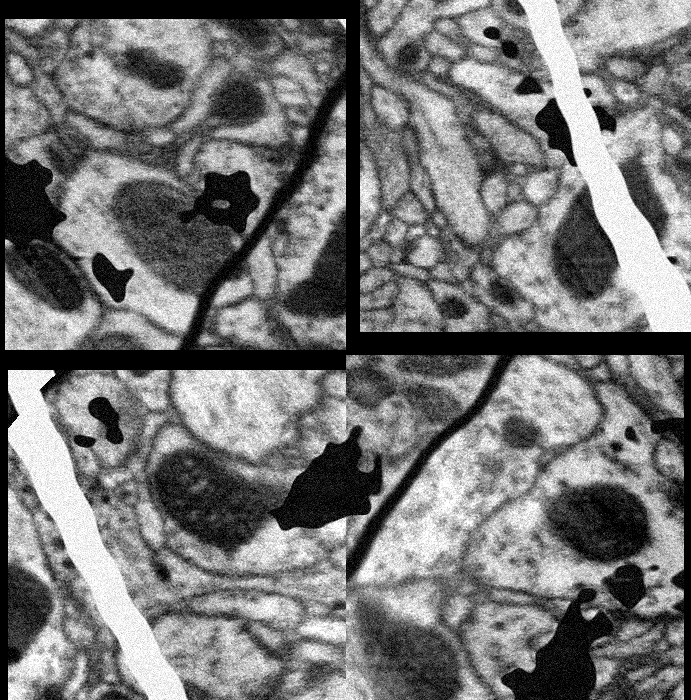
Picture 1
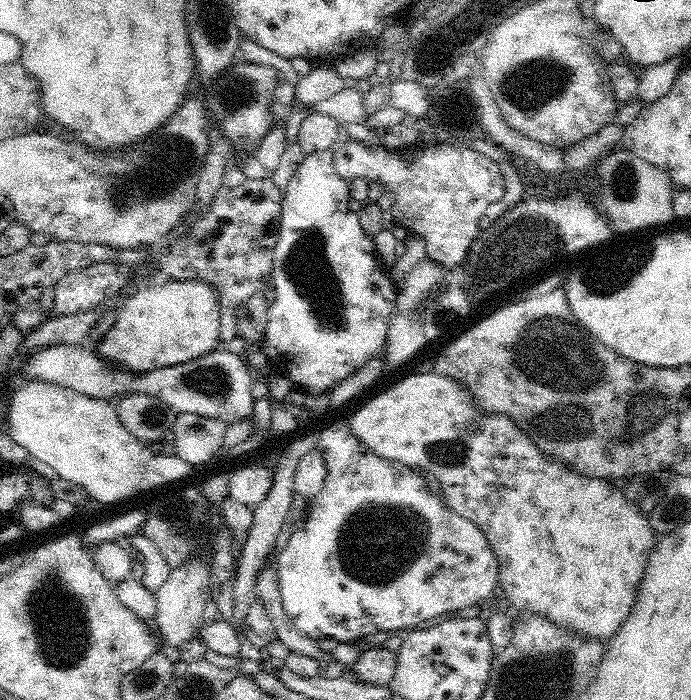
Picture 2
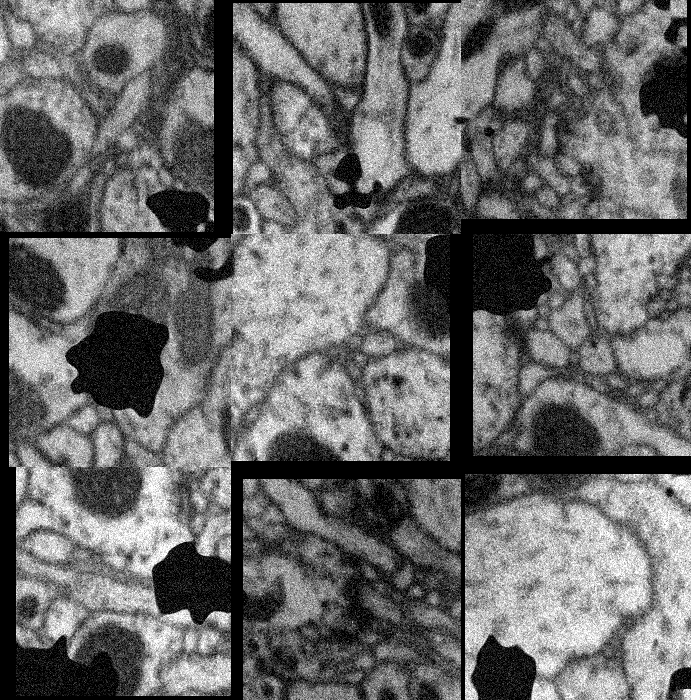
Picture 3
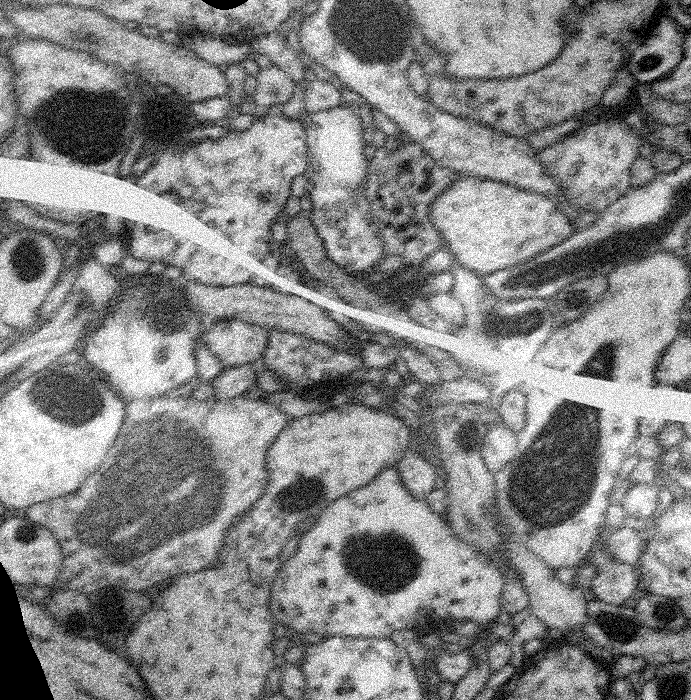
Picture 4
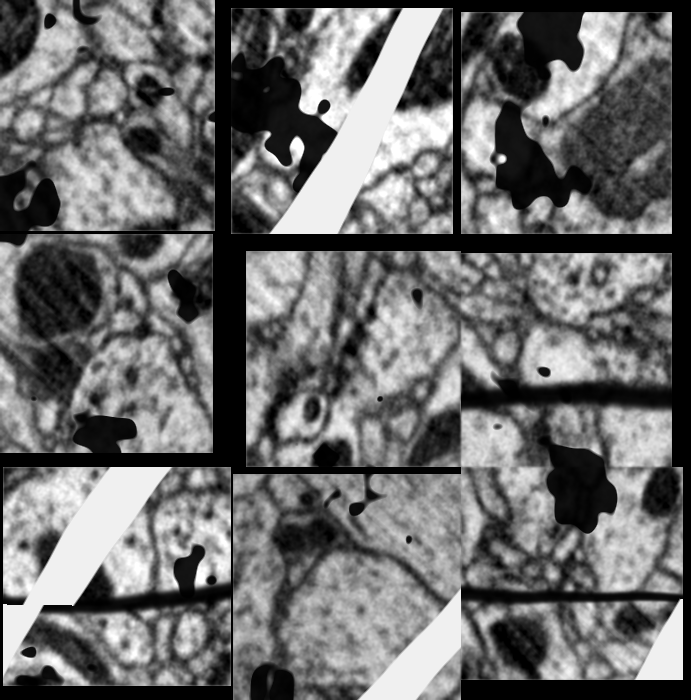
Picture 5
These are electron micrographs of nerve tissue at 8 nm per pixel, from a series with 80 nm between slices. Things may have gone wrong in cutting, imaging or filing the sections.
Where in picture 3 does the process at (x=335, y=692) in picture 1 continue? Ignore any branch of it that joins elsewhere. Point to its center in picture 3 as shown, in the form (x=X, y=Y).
(x=486, y=15)

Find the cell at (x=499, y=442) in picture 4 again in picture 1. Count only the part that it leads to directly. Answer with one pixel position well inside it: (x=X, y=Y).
(x=392, y=109)

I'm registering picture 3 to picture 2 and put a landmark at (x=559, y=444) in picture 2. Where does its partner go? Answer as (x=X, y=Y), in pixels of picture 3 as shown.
(x=209, y=315)

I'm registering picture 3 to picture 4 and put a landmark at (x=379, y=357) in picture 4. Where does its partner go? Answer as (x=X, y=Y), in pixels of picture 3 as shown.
(x=386, y=574)

